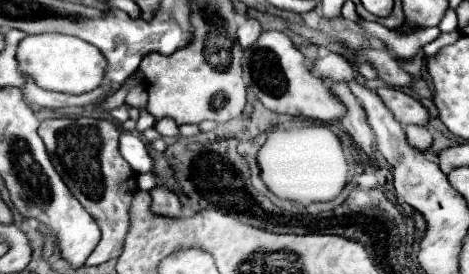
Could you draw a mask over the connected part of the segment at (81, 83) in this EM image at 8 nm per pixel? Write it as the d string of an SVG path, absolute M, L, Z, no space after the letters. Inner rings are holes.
M37 34L25 36L17 48L19 72L29 76L37 86L51 92L65 94L85 94L95 90L103 82L105 58L95 46L89 46L81 38L65 36L65 34Z

